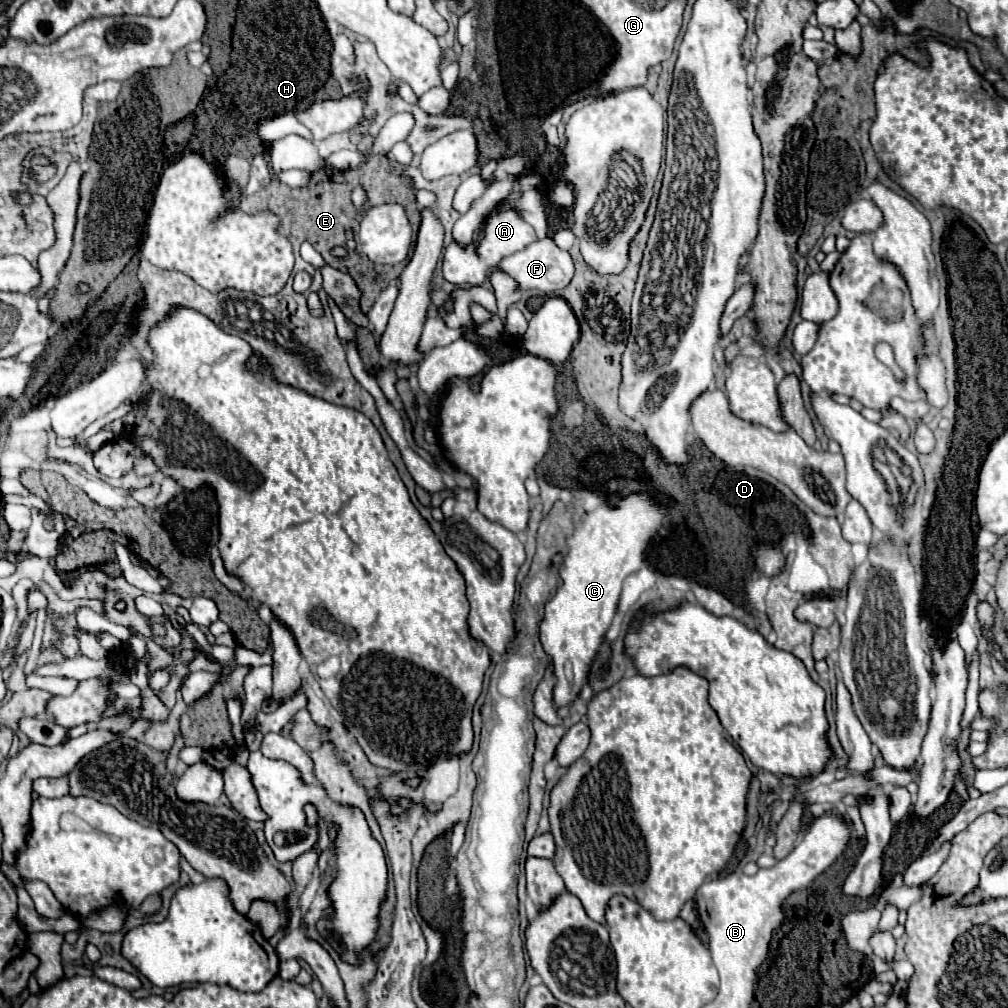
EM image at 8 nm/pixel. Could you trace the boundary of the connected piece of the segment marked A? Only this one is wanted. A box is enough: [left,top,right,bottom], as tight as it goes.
[443,174,541,286]

